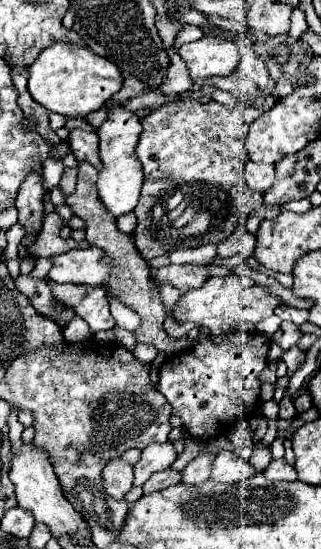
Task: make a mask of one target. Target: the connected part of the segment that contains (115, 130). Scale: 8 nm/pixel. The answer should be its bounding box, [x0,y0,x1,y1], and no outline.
[97,107,143,217]

